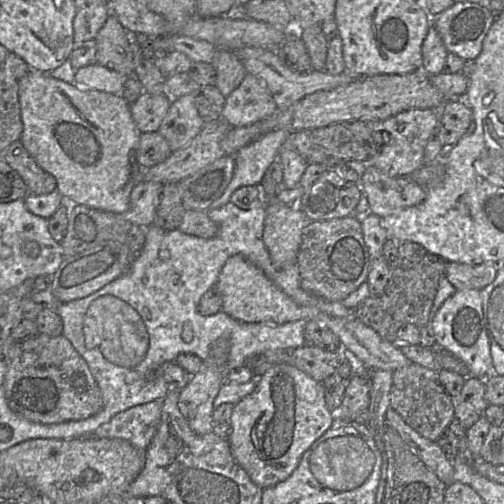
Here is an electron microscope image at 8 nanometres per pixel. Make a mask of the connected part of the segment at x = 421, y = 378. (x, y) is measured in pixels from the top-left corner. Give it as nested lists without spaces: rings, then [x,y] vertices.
[[[411,362],[393,371],[389,405],[424,438],[437,441],[454,419],[456,401],[439,382],[438,372]]]

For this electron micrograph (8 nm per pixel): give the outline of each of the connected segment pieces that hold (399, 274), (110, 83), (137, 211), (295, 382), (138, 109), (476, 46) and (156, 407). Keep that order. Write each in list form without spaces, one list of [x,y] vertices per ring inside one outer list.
[[[427,252],[412,268],[398,267],[392,270],[383,294],[362,300],[354,309],[354,317],[375,330],[384,340],[396,344],[397,332],[403,324],[417,327],[427,325],[439,280],[445,276],[447,263],[441,256]]]
[[[98,63],[75,71],[75,84],[82,90],[98,90],[119,94],[127,77]]]
[[[140,181],[130,193],[129,209],[114,213],[116,218],[130,221],[142,228],[153,224],[163,184],[156,181]]]
[[[278,364],[257,377],[254,391],[233,406],[229,422],[232,427],[228,438],[236,463],[262,489],[287,479],[307,449],[334,425],[334,415],[325,401],[325,390],[319,382],[290,364]]]
[[[144,91],[130,104],[132,118],[141,133],[158,131],[172,99],[167,93],[151,94]]]
[[[454,2],[436,17],[431,17],[431,25],[435,26],[449,53],[463,60],[475,60],[495,17],[480,4]]]
[[[154,400],[117,413],[110,421],[99,426],[92,437],[119,438],[136,448],[146,449],[160,423],[161,401]]]

